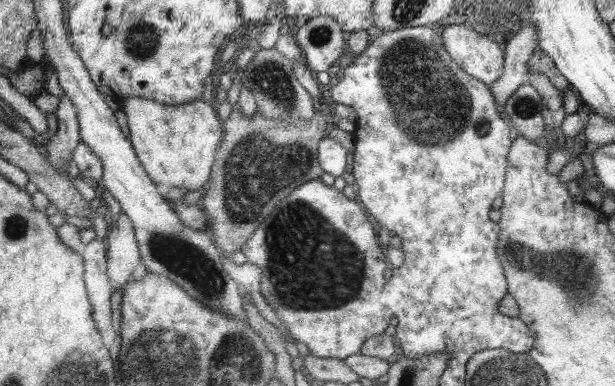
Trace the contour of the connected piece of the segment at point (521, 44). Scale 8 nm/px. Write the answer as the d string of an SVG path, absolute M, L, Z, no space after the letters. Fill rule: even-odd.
M531 25L519 29L515 37L511 37L505 45L504 74L500 75L490 86L496 96L497 105L503 108L507 97L527 80L526 66L533 50L536 49L537 31Z

